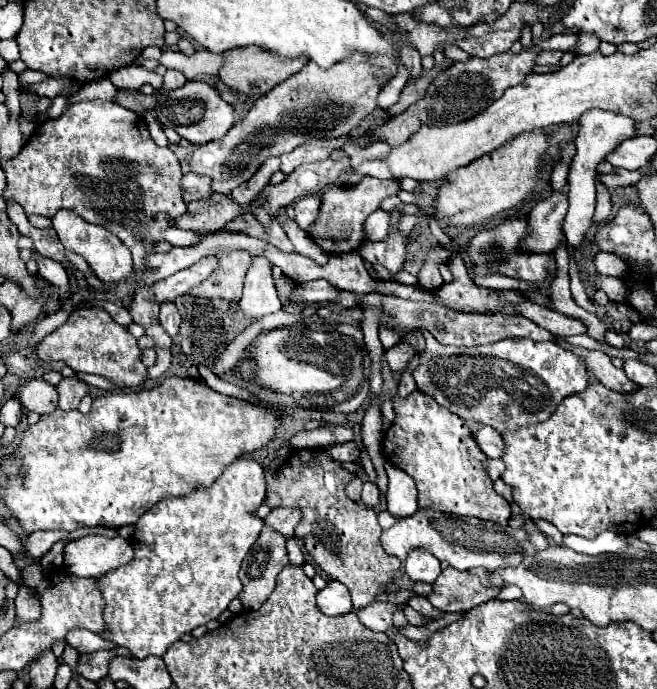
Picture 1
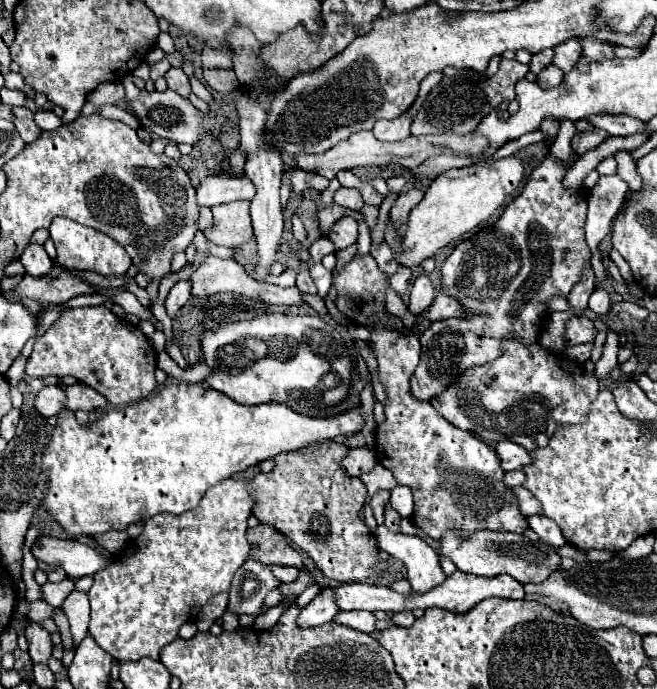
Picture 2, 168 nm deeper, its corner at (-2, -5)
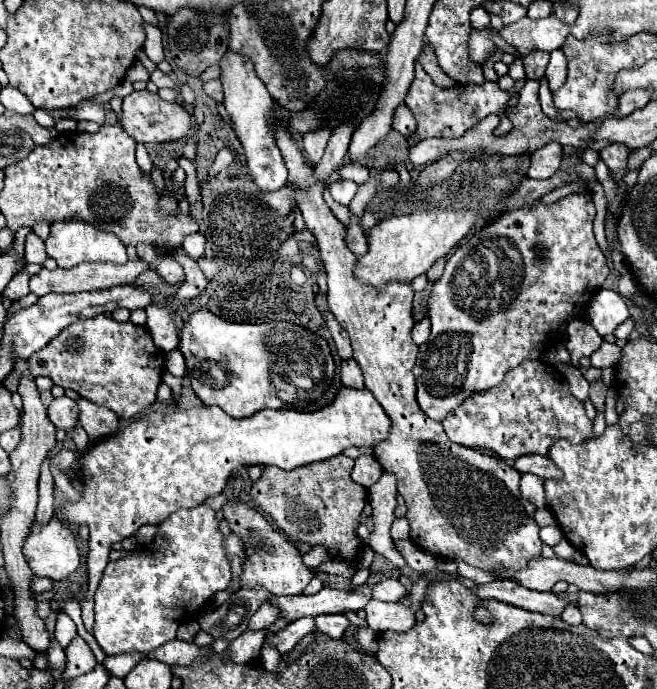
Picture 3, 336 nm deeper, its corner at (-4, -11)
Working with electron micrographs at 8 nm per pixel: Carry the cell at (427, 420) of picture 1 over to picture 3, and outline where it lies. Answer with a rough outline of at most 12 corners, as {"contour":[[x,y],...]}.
{"contour":[[274,135],[328,307],[392,421],[374,457],[412,543],[478,569],[540,555],[520,473],[416,403],[412,285],[356,279],[346,225]]}

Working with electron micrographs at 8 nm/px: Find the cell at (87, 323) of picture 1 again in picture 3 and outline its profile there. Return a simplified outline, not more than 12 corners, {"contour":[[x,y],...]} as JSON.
{"contour":[[108,315],[30,355],[32,377],[120,419],[154,405],[164,353]]}

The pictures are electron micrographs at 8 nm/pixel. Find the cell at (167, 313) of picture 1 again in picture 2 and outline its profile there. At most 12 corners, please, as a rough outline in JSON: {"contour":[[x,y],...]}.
{"contour":[[190,279],[178,281],[166,297],[172,317],[190,299]]}

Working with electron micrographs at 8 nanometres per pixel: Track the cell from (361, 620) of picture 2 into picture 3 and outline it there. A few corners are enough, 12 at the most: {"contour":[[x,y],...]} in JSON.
{"contour":[[318,615],[316,631],[332,639],[350,627],[346,615]]}

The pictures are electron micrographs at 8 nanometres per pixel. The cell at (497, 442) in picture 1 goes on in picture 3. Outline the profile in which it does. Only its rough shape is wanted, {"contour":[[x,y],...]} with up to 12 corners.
{"contour":[[542,455],[514,459],[518,473],[558,479],[560,469]]}

